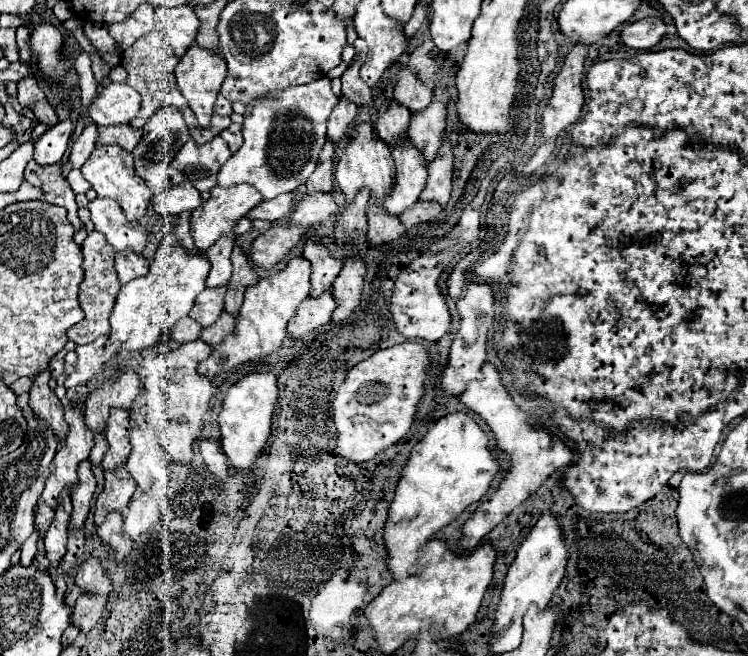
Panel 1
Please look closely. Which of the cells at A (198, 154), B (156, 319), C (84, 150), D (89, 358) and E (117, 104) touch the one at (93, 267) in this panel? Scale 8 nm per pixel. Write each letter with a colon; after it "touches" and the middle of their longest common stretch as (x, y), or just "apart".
A: apart
B: touches (111, 310)
C: apart
D: touches (93, 340)
E: apart

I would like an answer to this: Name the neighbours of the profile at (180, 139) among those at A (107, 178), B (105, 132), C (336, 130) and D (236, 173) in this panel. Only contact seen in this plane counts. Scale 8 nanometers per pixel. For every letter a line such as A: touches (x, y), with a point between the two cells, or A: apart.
A: touches (135, 169)
B: touches (139, 141)
C: apart
D: apart

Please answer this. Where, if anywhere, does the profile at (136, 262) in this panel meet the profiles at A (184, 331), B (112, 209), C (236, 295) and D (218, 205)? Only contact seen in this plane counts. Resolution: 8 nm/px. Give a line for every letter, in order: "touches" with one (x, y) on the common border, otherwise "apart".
A: apart
B: touches (131, 249)
C: apart
D: apart

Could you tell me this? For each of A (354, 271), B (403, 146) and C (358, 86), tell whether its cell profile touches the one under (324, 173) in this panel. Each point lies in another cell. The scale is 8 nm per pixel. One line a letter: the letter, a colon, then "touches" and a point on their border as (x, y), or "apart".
A: apart
B: apart
C: apart

